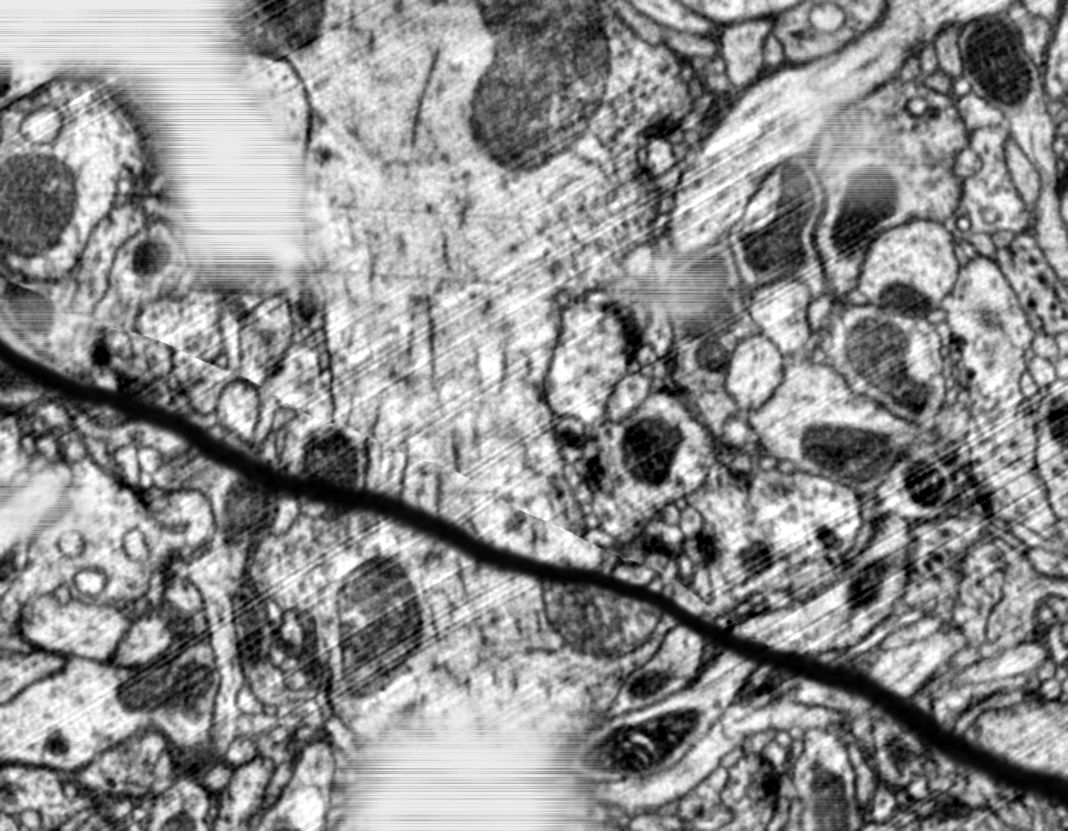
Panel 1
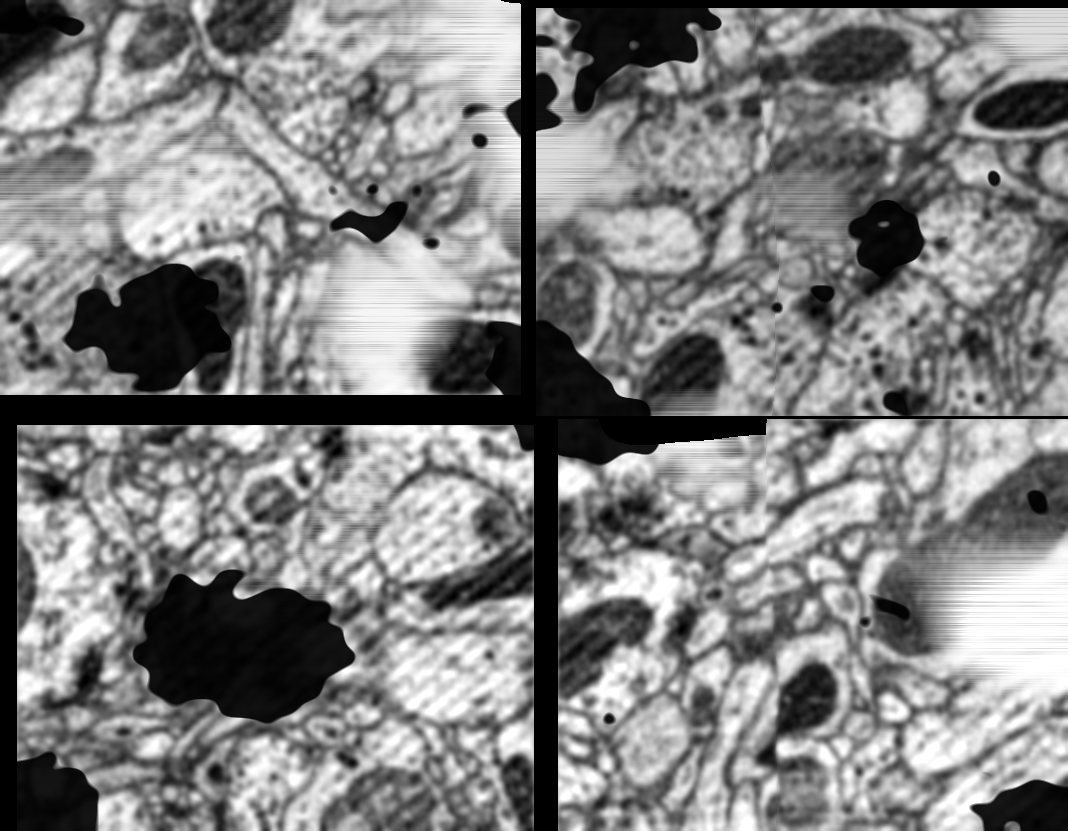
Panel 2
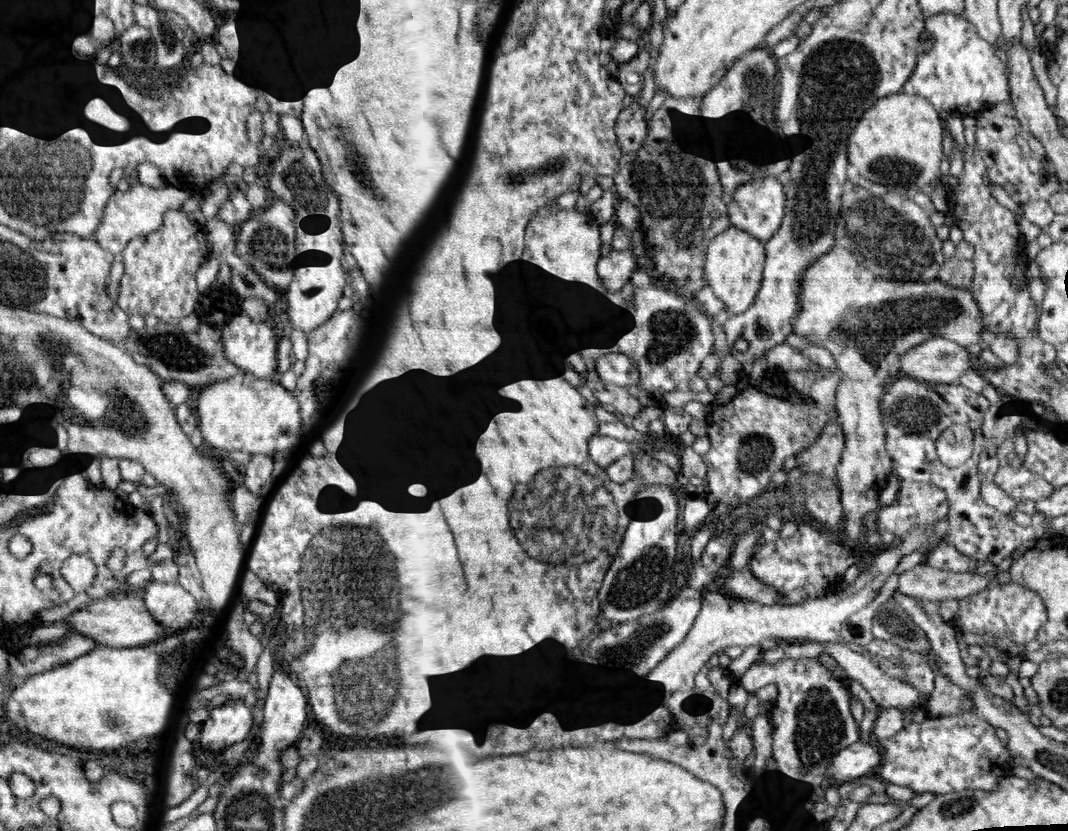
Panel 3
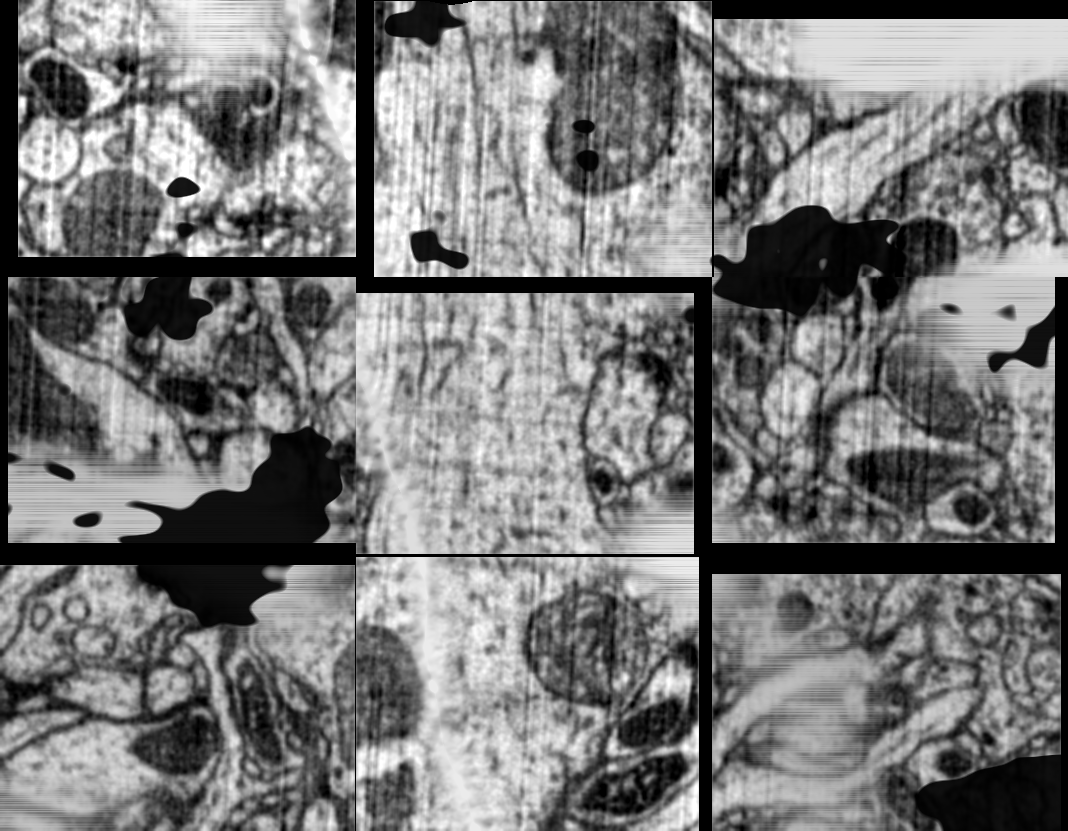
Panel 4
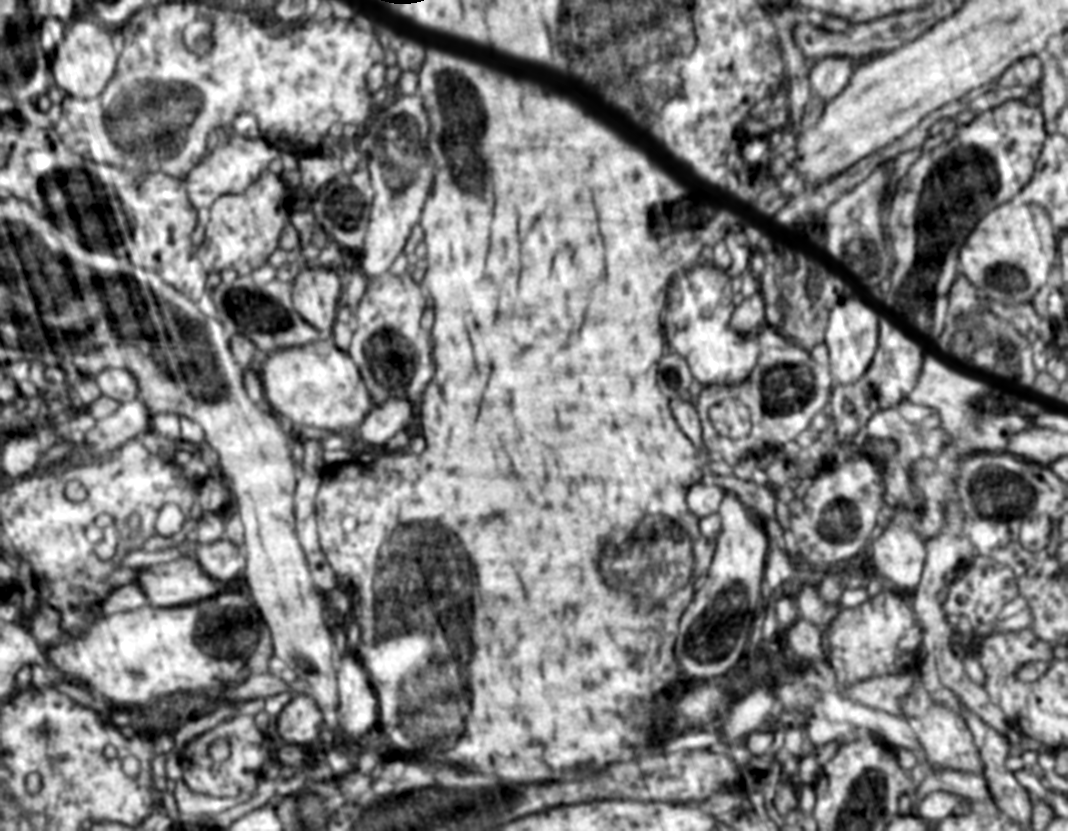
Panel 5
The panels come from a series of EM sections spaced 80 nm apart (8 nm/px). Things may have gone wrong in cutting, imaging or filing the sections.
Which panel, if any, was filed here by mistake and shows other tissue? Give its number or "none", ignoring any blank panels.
2

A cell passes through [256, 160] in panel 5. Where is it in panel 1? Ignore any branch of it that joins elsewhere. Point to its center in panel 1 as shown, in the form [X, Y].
[110, 235]

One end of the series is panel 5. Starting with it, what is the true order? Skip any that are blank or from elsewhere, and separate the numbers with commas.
5, 3, 4, 1

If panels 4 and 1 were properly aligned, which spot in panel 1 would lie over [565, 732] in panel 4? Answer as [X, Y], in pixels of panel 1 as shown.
[581, 682]

